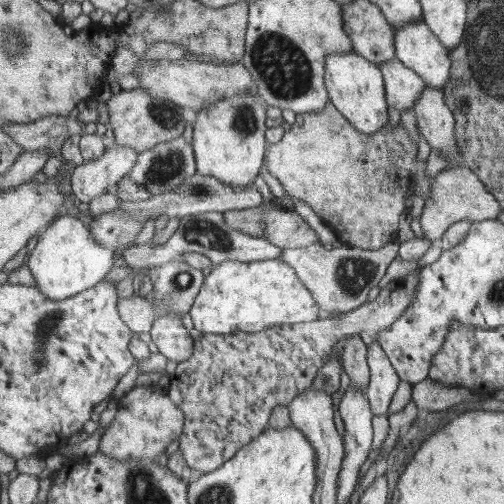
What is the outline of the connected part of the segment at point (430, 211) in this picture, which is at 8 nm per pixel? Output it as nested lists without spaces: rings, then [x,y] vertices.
[[[462,164],[449,169],[444,168],[430,180],[430,186],[429,197],[425,197],[423,210],[418,216],[423,237],[429,241],[441,238],[449,226],[457,221],[467,220],[472,223],[493,220],[497,218],[499,211],[503,211],[497,198],[483,186],[471,169]]]

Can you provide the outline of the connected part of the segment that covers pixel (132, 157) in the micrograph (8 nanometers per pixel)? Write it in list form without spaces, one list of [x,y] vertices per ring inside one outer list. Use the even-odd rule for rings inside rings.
[[[113,143],[101,158],[76,166],[68,181],[70,194],[90,203],[96,196],[114,190],[124,177],[130,175],[137,157],[137,148]]]

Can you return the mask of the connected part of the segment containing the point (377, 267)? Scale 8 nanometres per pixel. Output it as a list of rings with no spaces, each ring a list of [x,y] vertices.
[[[391,241],[380,249],[363,249],[345,243],[341,247],[330,248],[315,243],[305,248],[285,248],[281,259],[296,269],[305,286],[313,292],[313,298],[321,308],[322,319],[335,318],[335,314],[351,312],[368,302],[369,292],[375,286],[380,286],[381,277],[397,255],[399,246],[396,241]]]

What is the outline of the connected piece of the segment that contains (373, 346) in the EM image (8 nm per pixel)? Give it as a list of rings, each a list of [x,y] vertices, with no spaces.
[[[374,337],[368,346],[368,360],[369,368],[371,368],[371,380],[367,388],[367,396],[371,402],[373,414],[381,416],[387,412],[389,402],[401,380],[389,358],[381,350],[379,338]]]

